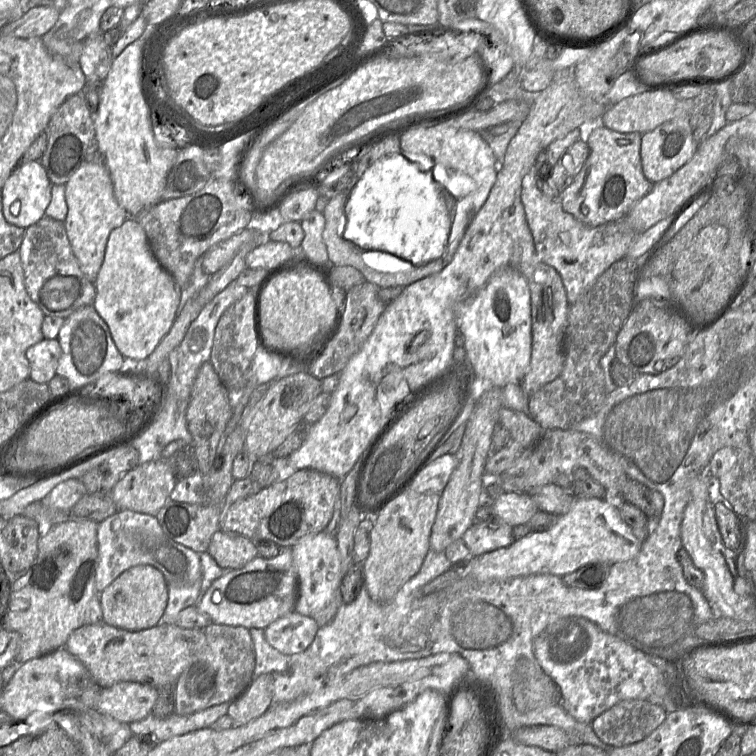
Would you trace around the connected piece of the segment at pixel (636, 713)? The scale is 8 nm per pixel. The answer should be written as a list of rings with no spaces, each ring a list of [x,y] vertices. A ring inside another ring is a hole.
[[[624,700],[595,717],[591,726],[604,743],[621,747],[648,737],[667,715],[659,705],[643,700]]]

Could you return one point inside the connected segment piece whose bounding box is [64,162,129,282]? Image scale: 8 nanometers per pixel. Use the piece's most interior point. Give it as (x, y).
(93, 212)

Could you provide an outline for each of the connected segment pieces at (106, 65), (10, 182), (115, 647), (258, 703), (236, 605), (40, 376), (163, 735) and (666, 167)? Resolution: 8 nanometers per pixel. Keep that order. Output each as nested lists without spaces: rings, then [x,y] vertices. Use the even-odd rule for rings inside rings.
[[[103,33],[91,35],[83,46],[79,66],[87,80],[103,81],[111,69],[111,48],[104,41]]]
[[[39,161],[21,162],[1,189],[5,220],[26,229],[45,216],[51,182]]]
[[[104,622],[87,623],[75,629],[64,648],[89,670],[101,688],[121,681],[172,688],[204,643],[205,634],[202,629],[185,629],[175,624],[159,623],[148,629],[128,631]]]
[[[270,674],[254,677],[245,691],[229,704],[233,727],[245,725],[272,706],[274,680]]]
[[[290,548],[273,558],[257,556],[240,569],[227,571],[214,580],[196,603],[210,623],[265,629],[278,618],[294,611],[297,598],[297,573]]]
[[[43,339],[29,347],[26,357],[30,364],[29,379],[40,384],[48,384],[57,375],[56,370],[62,354],[57,339]]]
[[[174,712],[165,718],[158,718],[151,713],[142,720],[130,723],[130,728],[134,736],[147,739],[152,745],[156,745],[170,738],[195,731],[195,727],[190,727],[190,723],[195,720],[190,720],[189,716],[178,715]]]
[[[675,117],[651,131],[641,133],[640,160],[642,172],[646,179],[657,183],[681,168],[695,153],[698,143],[692,136],[689,119]]]

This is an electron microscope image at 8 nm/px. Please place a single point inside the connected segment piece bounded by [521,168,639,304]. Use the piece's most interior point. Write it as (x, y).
(580, 254)

